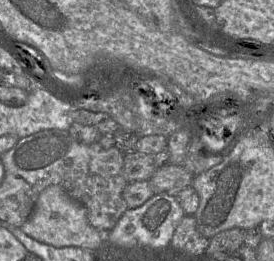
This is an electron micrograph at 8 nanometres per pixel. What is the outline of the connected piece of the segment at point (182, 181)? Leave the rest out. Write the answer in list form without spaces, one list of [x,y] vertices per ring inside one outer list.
[[[164,165],[157,168],[148,181],[154,194],[177,196],[180,191],[191,186],[194,177],[181,165]]]

